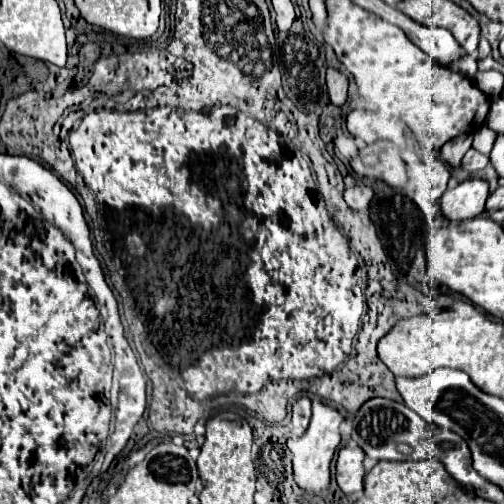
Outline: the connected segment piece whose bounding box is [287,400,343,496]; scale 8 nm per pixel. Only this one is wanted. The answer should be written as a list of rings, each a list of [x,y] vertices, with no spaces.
[[[315,400],[313,402],[313,418],[311,418],[307,432],[301,438],[289,438],[287,440],[287,446],[293,454],[295,482],[301,490],[305,490],[313,496],[321,496],[329,488],[329,464],[331,464],[333,452],[341,440],[341,436],[339,436],[339,424],[341,422],[343,422],[343,416],[337,410]]]

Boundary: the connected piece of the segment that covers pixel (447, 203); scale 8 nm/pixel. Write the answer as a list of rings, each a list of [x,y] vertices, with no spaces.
[[[467,178],[453,190],[441,196],[441,212],[451,222],[461,222],[479,216],[485,210],[489,184],[483,178]]]

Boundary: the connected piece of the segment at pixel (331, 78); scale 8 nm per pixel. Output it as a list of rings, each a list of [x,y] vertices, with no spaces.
[[[327,68],[327,90],[329,90],[329,98],[335,106],[343,106],[347,100],[347,86],[349,80],[345,74],[341,74],[335,68]]]

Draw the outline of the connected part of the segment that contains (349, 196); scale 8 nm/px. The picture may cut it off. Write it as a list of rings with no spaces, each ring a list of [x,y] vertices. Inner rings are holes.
[[[363,182],[355,184],[353,188],[347,188],[345,190],[345,202],[351,210],[357,210],[357,212],[365,212],[369,208],[373,200],[373,190],[369,186],[365,186]]]

